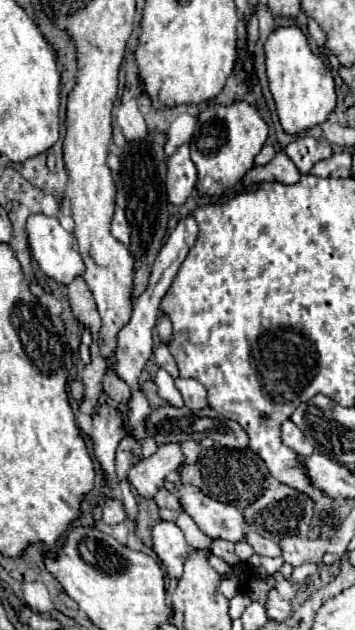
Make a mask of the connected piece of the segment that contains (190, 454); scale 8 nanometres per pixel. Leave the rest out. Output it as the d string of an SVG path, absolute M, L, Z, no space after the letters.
M187 440L187 442L183 442L181 446L183 446L183 452L185 452L185 464L193 464L193 462L197 460L197 456L199 456L199 450L201 450L199 442Z

